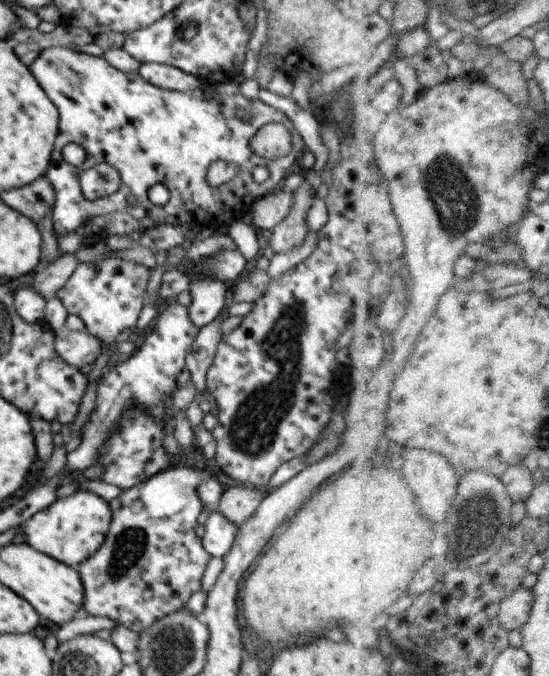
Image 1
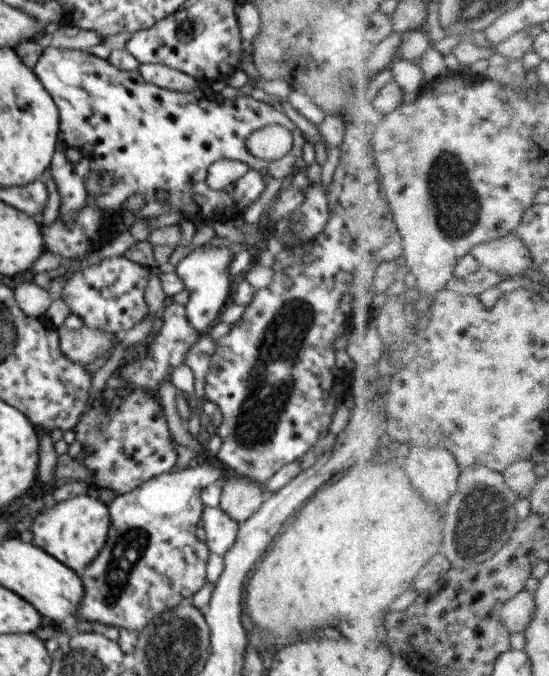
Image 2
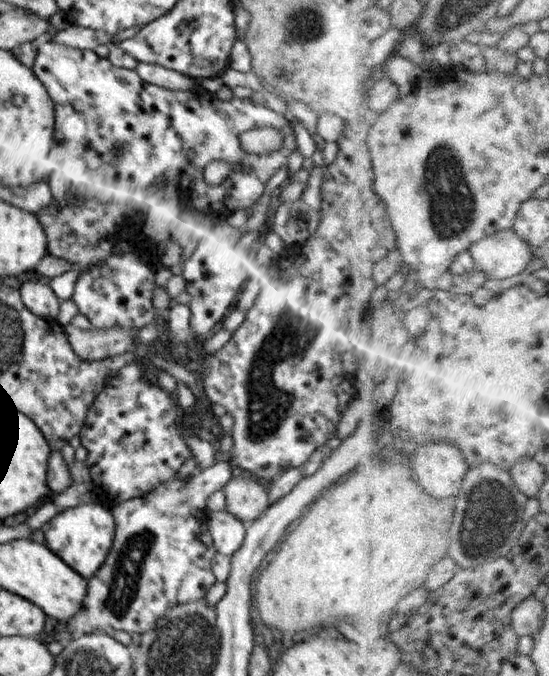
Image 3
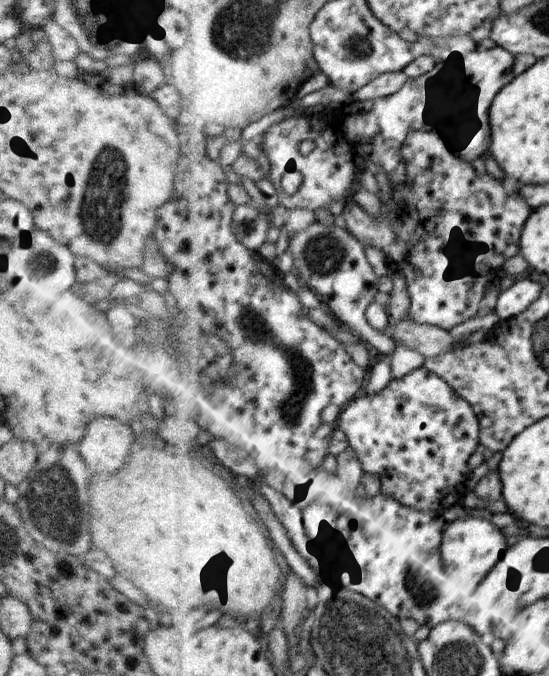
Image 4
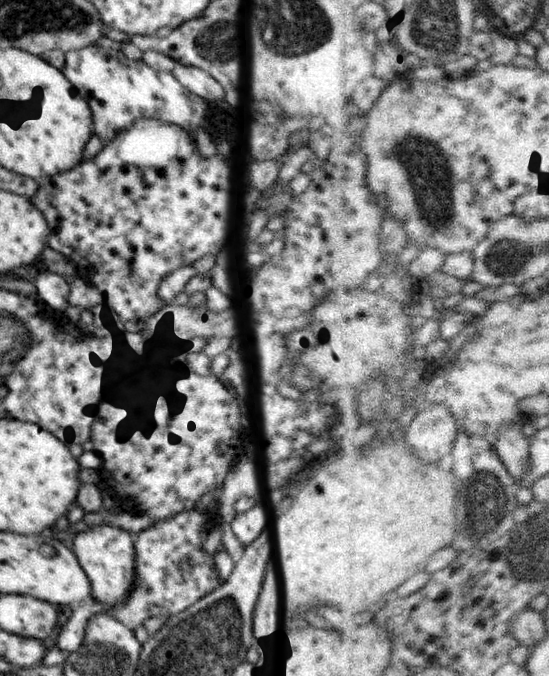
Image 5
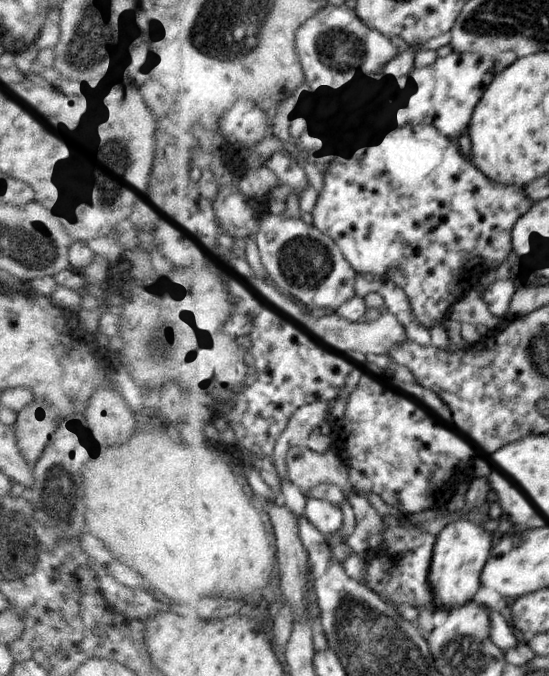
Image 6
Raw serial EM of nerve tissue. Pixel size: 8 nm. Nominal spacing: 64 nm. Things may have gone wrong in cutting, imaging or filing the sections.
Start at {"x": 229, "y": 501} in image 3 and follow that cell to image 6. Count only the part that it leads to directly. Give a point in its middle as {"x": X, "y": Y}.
{"x": 306, "y": 470}

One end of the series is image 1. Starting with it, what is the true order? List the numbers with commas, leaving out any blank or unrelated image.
1, 2, 3, 4, 5, 6

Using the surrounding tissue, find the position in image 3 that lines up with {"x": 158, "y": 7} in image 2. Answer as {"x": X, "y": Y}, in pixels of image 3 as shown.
{"x": 153, "y": 5}

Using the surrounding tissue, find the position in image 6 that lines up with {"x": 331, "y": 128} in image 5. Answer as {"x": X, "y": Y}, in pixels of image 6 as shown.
{"x": 189, "y": 135}

